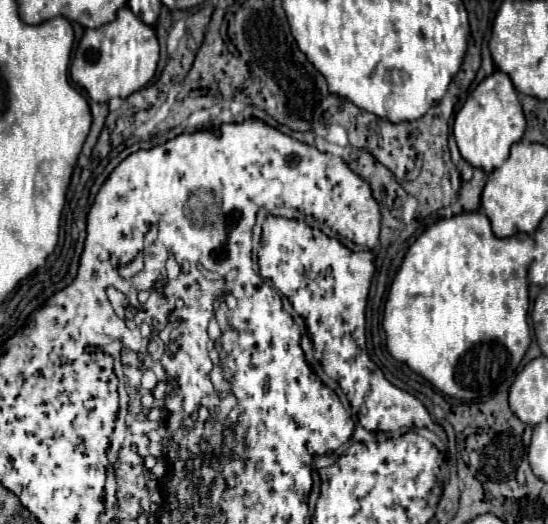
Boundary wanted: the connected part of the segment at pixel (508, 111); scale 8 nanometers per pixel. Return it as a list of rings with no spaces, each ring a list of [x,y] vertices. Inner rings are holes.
[[[494,71],[492,75],[482,79],[478,87],[468,95],[464,105],[456,113],[452,133],[456,137],[460,155],[470,165],[486,169],[486,173],[492,173],[506,161],[506,157],[510,155],[510,147],[522,139],[524,129],[526,117],[510,77],[506,77],[506,73],[502,71]]]

